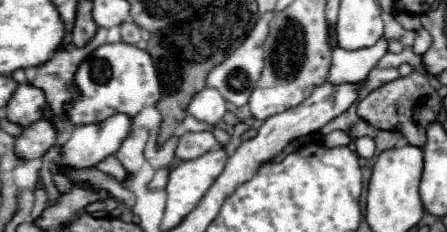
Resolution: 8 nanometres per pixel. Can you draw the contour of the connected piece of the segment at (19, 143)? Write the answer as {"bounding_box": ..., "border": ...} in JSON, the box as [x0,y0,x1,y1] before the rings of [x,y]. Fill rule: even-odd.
{"bounding_box":[16,121,56,161],"border":[[[36,121],[24,129],[16,139],[16,157],[30,161],[40,159],[56,143],[56,129],[52,121]]]}

